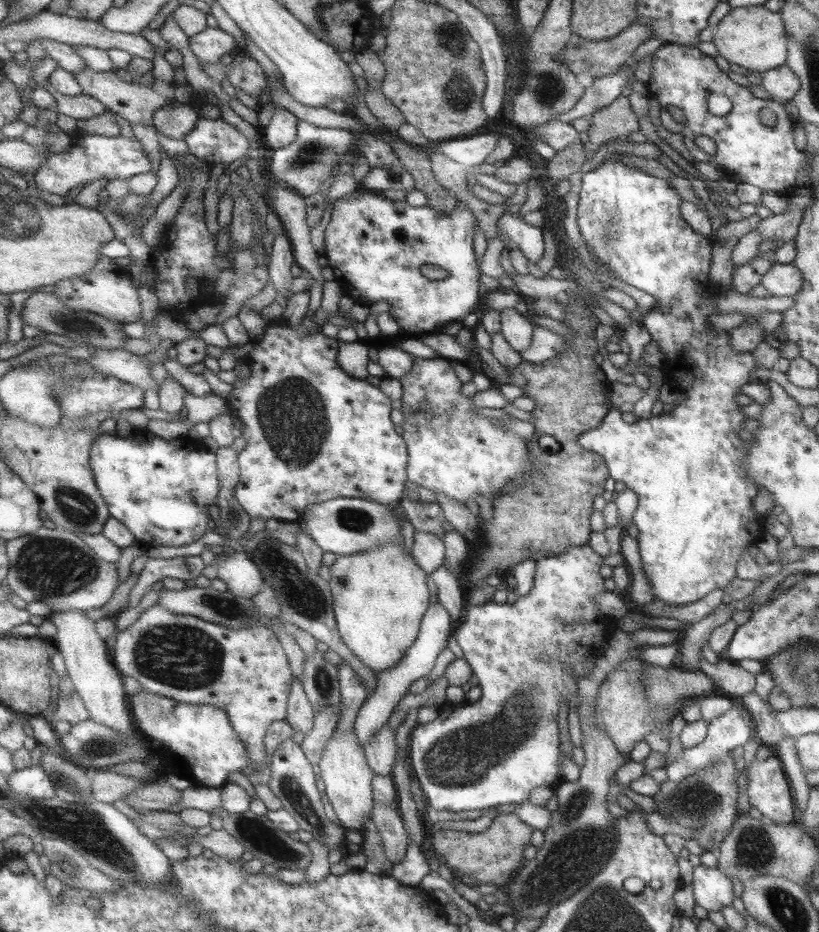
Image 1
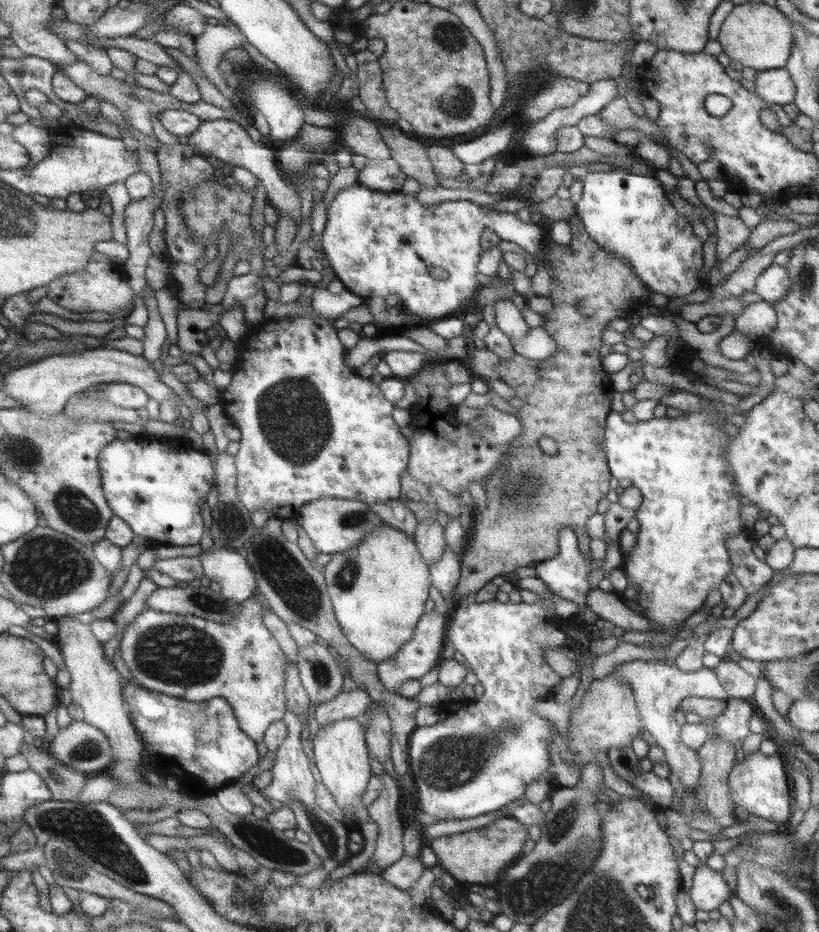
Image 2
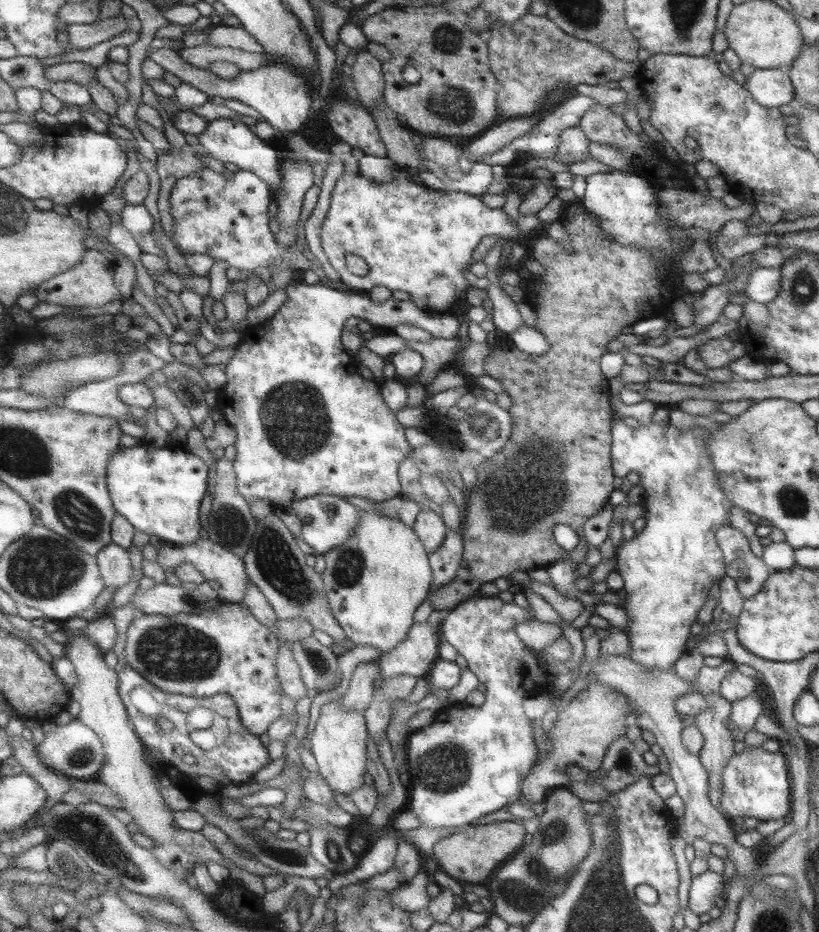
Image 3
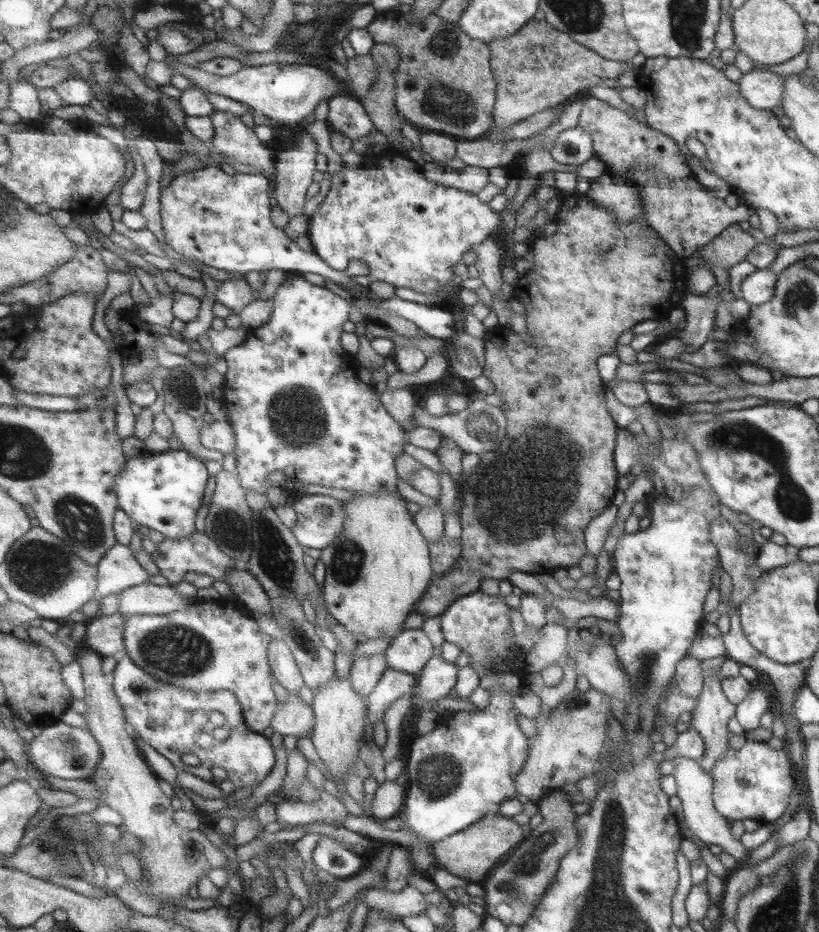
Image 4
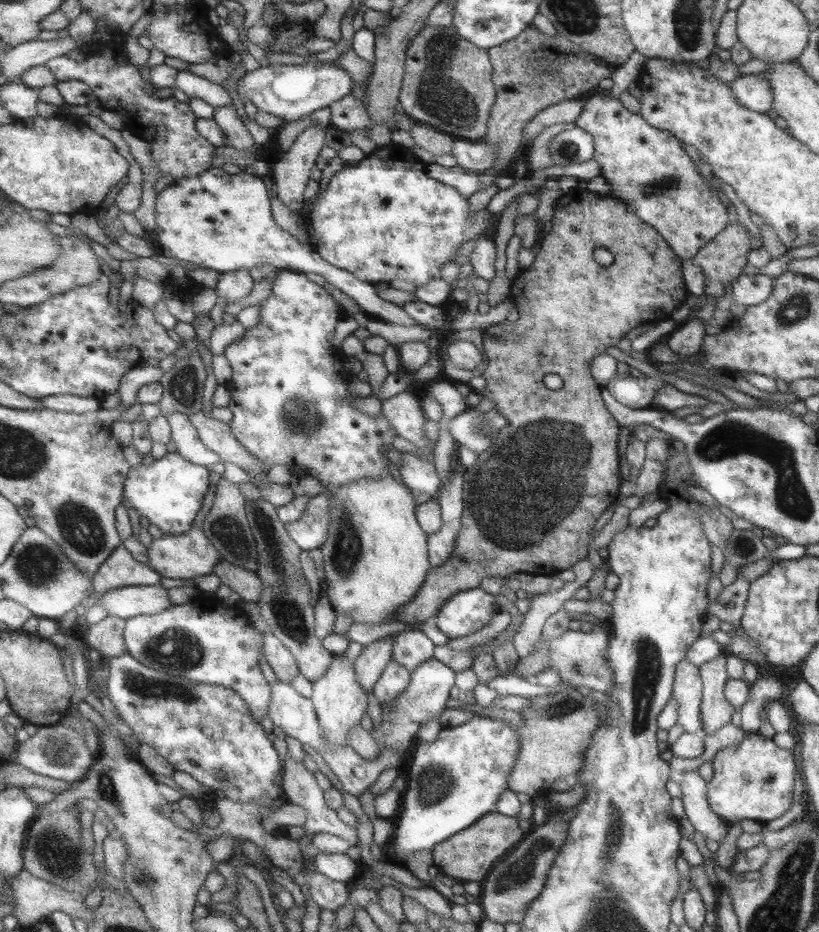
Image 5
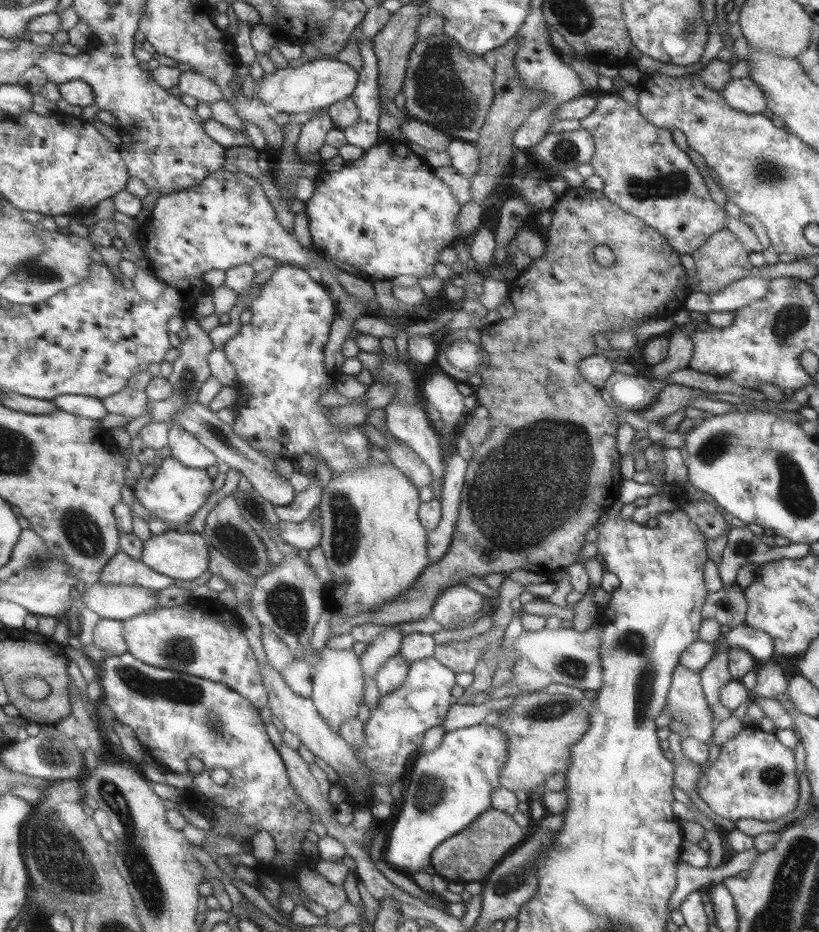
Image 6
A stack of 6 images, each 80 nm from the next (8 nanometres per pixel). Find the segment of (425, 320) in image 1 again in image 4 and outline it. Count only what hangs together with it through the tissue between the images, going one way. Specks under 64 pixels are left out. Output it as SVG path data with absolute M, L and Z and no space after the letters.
M391 147L375 157L369 167L353 170L343 168L333 174L327 195L309 217L306 234L313 252L333 271L345 271L351 259L361 260L367 266L367 275L350 276L359 286L369 286L375 280L387 282L394 288L410 288L421 294L434 294L453 280L453 265L461 263L461 257L487 236L503 228L499 211L493 211L487 203L481 203L473 194L455 188L433 184L425 180L421 168L403 151Z

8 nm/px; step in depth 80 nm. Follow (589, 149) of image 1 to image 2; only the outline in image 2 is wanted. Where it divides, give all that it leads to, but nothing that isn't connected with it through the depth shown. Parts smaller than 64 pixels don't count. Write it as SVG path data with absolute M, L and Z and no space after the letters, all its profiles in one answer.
M619 95L601 108L597 117L601 118L605 125L609 125L613 129L613 133L630 129L645 135L653 135L653 140L657 136L662 136L661 130L655 126L654 122L649 120L647 116L638 117L633 114L625 101L625 97Z

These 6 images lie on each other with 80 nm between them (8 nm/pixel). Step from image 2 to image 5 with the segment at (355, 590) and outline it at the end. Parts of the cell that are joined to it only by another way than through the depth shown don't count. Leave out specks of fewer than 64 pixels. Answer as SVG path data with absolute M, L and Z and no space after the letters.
M389 474L388 476L382 476L381 478L365 478L359 482L352 482L352 484L342 484L341 486L335 486L329 488L331 494L327 496L329 501L329 514L330 523L328 526L328 535L325 542L320 546L320 552L322 554L324 580L327 588L325 589L325 595L328 598L330 606L337 614L348 614L353 616L359 616L362 624L367 625L379 625L387 622L392 622L391 617L393 613L399 609L399 607L409 603L411 598L415 597L417 589L424 583L425 575L432 568L428 559L426 538L428 534L425 534L421 530L419 523L415 516L415 498L411 496L412 490L409 489L403 482L395 481Z

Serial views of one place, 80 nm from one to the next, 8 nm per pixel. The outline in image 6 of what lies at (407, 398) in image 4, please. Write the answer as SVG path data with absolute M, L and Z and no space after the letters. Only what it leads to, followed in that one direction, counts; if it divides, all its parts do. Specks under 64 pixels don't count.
M387 404L384 408L384 423L391 436L405 443L431 469L433 480L430 488L434 498L438 500L442 489L444 475L444 450L439 446L440 439L437 432L429 426L426 411L421 410L419 404Z

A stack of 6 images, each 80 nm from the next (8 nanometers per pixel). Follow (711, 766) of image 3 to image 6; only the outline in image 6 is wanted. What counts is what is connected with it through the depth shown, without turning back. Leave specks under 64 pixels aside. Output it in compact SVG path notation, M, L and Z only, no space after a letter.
M720 625L720 635L714 642L715 655L711 657L709 663L699 672L700 684L703 696L710 708L714 720L725 720L731 711L720 703L719 691L729 680L732 680L728 672L728 651L729 647L723 641L723 634L729 632L730 627Z

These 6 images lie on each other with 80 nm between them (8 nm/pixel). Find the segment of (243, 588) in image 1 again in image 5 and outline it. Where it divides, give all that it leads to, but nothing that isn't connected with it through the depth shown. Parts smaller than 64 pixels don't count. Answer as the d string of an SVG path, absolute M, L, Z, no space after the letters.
M192 526L183 534L164 534L152 539L146 548L148 565L159 573L159 576L173 579L190 579L194 576L212 572L214 564L222 560L219 551L208 541L201 528Z

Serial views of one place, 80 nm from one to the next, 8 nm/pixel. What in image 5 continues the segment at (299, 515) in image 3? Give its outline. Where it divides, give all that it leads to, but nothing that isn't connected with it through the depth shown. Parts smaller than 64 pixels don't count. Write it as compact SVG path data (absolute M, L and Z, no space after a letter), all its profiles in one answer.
M319 493L306 502L297 520L284 524L288 535L301 550L320 548L325 542L330 523L329 509L327 496Z

